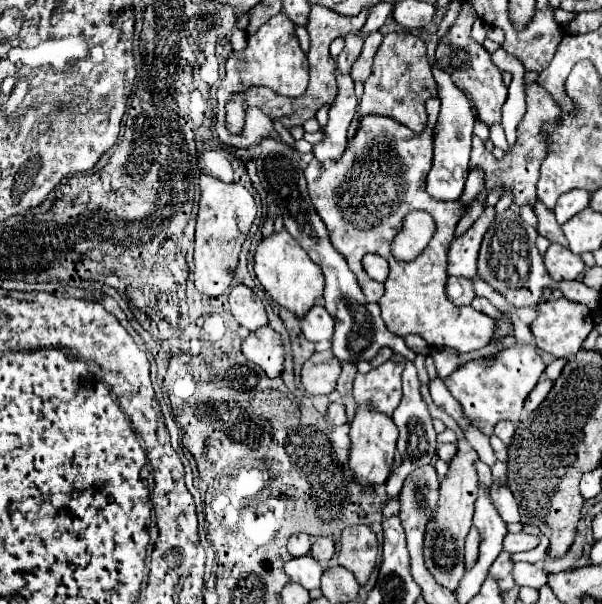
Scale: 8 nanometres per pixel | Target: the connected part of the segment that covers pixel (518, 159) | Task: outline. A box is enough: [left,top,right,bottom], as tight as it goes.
[470,83,560,207]

